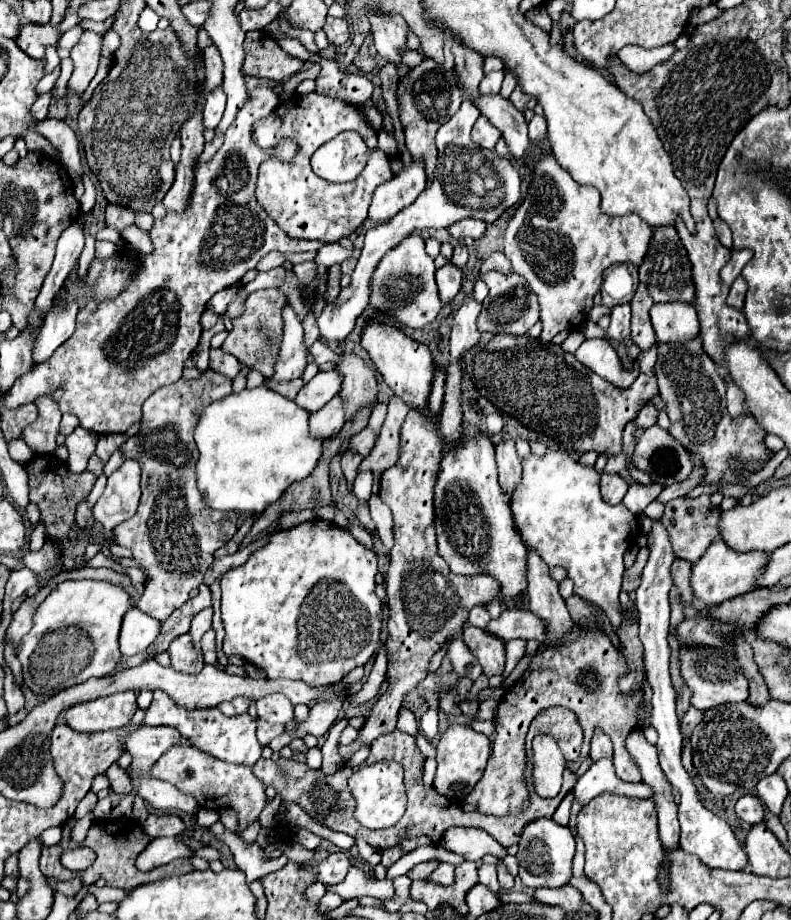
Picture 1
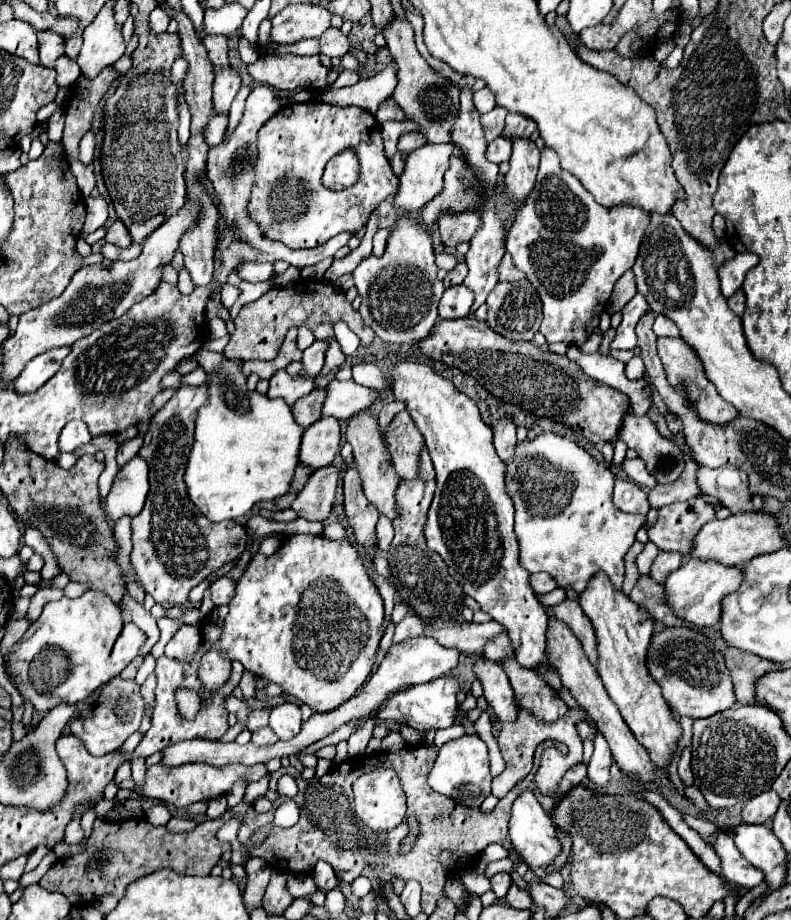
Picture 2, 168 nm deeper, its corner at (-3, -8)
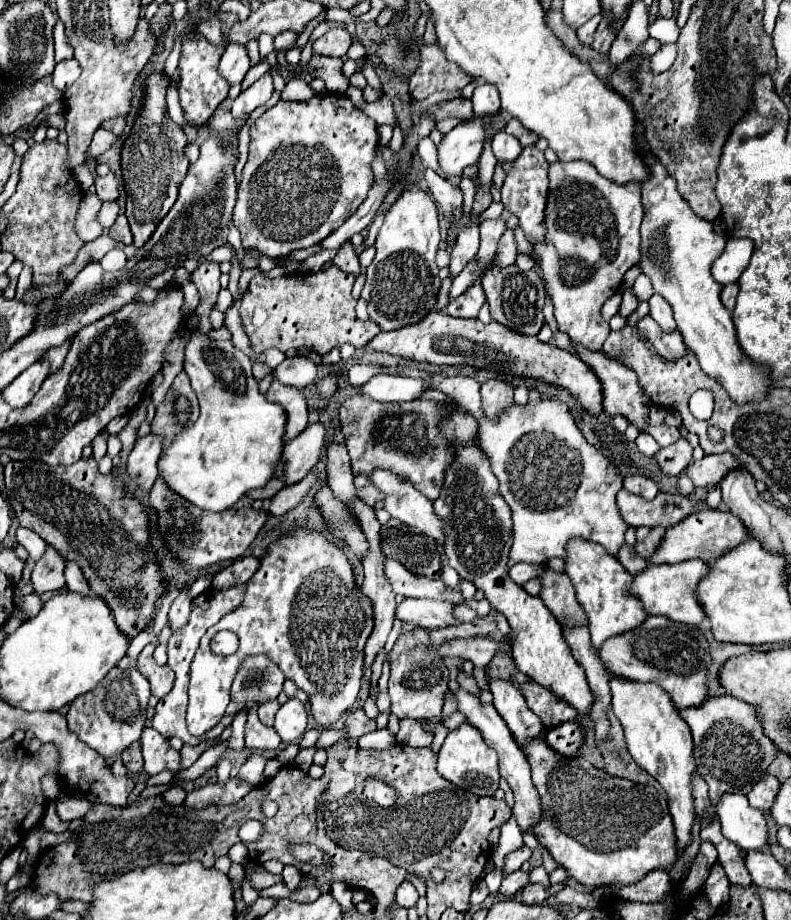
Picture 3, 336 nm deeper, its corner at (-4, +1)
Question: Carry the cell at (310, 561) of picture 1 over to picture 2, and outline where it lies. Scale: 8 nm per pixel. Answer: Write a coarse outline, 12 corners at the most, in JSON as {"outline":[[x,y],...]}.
{"outline":[[347,540],[255,554],[217,644],[315,712],[353,698],[383,600]]}

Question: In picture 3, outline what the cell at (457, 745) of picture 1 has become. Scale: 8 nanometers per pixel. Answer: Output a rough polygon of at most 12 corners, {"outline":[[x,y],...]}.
{"outline":[[470,723],[448,733],[436,769],[474,795],[498,789],[498,755]]}

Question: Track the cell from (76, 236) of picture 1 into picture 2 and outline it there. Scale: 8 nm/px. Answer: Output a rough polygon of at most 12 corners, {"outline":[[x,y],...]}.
{"outline":[[87,198],[87,220],[81,236],[107,220],[105,198]]}

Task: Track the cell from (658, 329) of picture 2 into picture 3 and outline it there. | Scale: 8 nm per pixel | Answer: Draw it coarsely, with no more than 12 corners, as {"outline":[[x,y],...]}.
{"outline":[[654,295],[650,317],[662,331],[674,331],[676,323],[672,307],[664,297]]}

